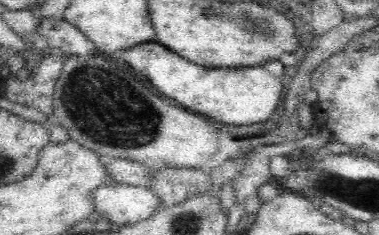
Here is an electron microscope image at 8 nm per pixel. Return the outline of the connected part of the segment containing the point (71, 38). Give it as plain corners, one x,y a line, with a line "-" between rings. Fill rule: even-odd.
42,17
36,33
47,39
48,46
62,50
64,54
82,56
99,56
94,44
77,27
62,20

